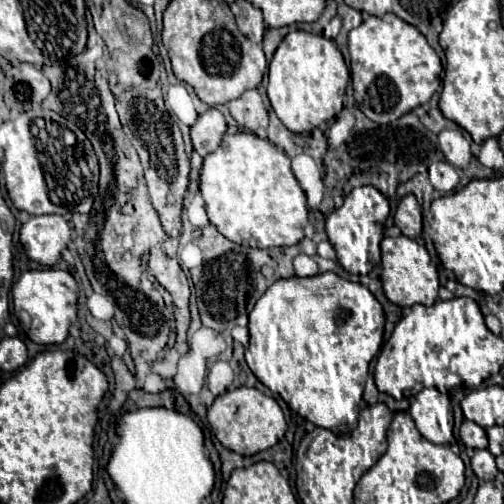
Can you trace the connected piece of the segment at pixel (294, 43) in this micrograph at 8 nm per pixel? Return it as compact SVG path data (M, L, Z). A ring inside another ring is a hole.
M295 29L285 35L269 63L267 95L281 123L293 133L303 133L315 127L325 127L325 123L343 109L347 83L349 69L335 43L323 35Z

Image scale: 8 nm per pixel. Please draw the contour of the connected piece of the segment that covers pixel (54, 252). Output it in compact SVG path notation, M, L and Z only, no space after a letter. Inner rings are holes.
M37 215L21 227L19 237L29 259L39 265L51 267L61 257L61 251L69 245L69 223L61 215Z

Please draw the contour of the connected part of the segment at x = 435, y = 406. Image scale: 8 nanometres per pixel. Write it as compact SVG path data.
M423 389L413 397L409 413L427 441L443 445L453 441L453 411L447 395L437 389Z

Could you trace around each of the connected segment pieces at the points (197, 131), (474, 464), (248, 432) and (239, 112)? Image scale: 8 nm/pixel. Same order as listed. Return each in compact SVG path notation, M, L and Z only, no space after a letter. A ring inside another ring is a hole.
M207 109L191 125L191 141L193 141L195 151L203 157L215 151L225 131L227 131L227 123L225 123L223 113L219 109Z
M477 449L475 455L471 457L471 469L481 481L491 481L497 475L495 467L495 457L487 449Z
M237 387L219 395L207 411L207 421L221 445L239 455L253 455L265 451L273 447L287 431L285 415L279 403L273 397L251 387Z
M257 89L245 91L241 97L229 101L227 107L229 107L229 112L233 115L233 119L241 127L245 127L249 131L255 131L259 127L267 127L267 123L269 123L267 109L265 109L263 99L257 93Z

